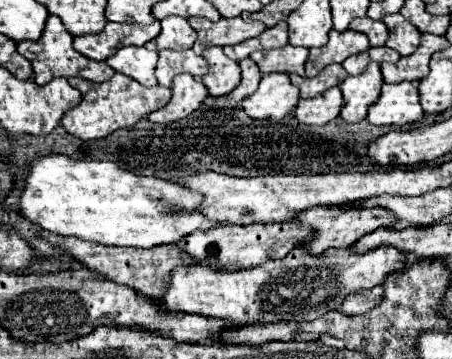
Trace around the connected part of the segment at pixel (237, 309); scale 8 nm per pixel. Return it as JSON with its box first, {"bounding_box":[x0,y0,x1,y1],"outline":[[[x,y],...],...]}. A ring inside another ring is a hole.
{"bounding_box":[158,246,404,326],"outline":[[[304,246],[294,248],[286,258],[282,260],[268,260],[260,266],[254,268],[242,268],[242,270],[220,270],[220,268],[210,268],[210,266],[178,266],[172,272],[170,278],[170,288],[166,290],[164,300],[158,300],[160,306],[168,310],[180,310],[188,314],[200,314],[200,316],[214,316],[222,320],[230,320],[236,326],[248,326],[248,324],[264,324],[264,322],[310,322],[326,312],[338,310],[338,304],[350,296],[350,292],[360,292],[366,288],[374,288],[384,284],[386,276],[404,270],[404,254],[396,248],[382,246],[374,248],[364,254],[356,254],[354,250],[328,250],[320,256],[312,256]]]}

